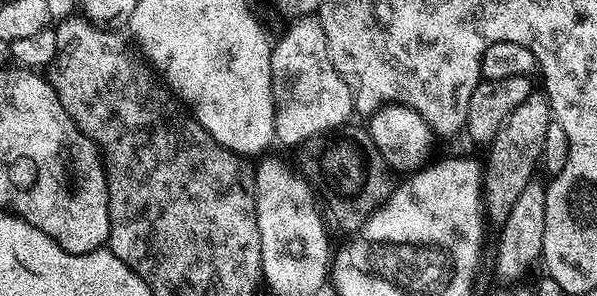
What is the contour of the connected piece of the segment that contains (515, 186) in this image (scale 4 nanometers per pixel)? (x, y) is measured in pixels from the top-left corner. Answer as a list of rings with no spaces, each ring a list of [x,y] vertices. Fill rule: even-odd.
[[[533,90],[520,105],[498,126],[498,134],[494,134],[491,144],[487,145],[488,164],[486,160],[486,169],[484,171],[484,192],[485,199],[489,207],[498,213],[498,216],[506,214],[518,200],[518,194],[526,190],[526,186],[533,179],[532,176],[542,164],[542,146],[546,146],[546,129],[550,127],[552,121],[552,103],[548,100],[548,93],[543,90]]]

